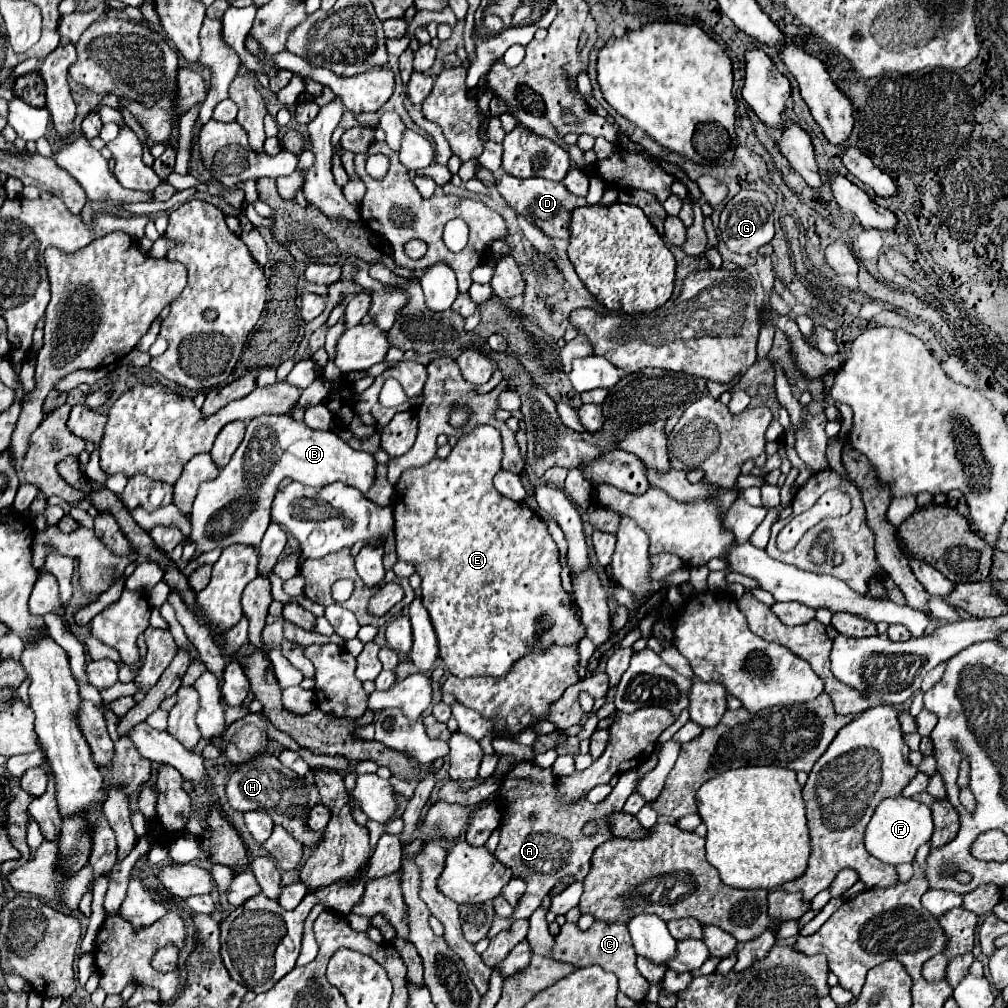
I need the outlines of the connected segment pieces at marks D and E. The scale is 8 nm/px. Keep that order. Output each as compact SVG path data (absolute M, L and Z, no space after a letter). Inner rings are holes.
M504 174L498 184L496 184L498 192L502 194L502 198L524 218L534 220L534 224L552 238L570 238L570 216L574 208L586 206L586 198L574 196L570 194L564 184L560 182L552 182L552 180L542 180L542 178L514 178L510 174Z
M478 426L474 432L470 432L470 434L466 434L466 436L462 436L458 440L458 444L452 448L448 458L444 458L444 460L434 458L426 466L410 468L408 472L404 472L400 476L400 480L398 480L398 484L394 486L394 496L392 496L392 508L394 508L394 520L396 520L394 534L396 534L398 560L414 564L416 572L422 574L422 602L424 602L424 606L426 606L426 610L430 614L432 626L436 630L440 656L442 656L442 660L446 664L446 670L450 674L458 676L458 678L506 676L510 672L512 664L518 658L522 658L526 652L530 652L534 646L544 648L548 644L576 644L586 634L582 622L576 618L576 610L572 606L570 596L562 588L562 582L560 582L560 554L558 554L556 542L548 534L546 522L534 510L530 510L530 506L526 502L514 502L514 500L502 496L492 486L492 478L500 470L500 462L502 462L500 432L496 428L490 428L490 426Z

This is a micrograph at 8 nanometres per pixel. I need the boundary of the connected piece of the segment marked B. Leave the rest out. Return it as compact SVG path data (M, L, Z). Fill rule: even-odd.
M286 414L258 416L246 424L242 444L234 452L232 460L220 470L218 478L200 484L190 512L192 532L188 540L196 544L198 552L228 548L236 542L258 546L270 524L274 492L284 478L298 480L308 486L344 482L360 492L368 492L376 480L376 466L378 462L372 454L350 448L334 432L312 430L304 422L296 422Z

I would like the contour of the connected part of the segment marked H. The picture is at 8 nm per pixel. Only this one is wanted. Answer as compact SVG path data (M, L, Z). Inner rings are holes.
M256 756L254 760L242 764L228 780L226 784L228 802L234 810L248 812L248 810L262 810L272 816L274 824L284 826L298 842L304 844L304 848L316 846L322 840L320 832L314 832L312 828L306 828L306 814L310 814L310 808L320 802L318 788L314 786L314 780L310 774L298 776L290 768L284 768L276 756Z

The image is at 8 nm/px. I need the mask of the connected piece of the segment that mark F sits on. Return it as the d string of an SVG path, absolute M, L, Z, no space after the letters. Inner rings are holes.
M886 798L876 806L876 812L872 816L872 820L866 826L866 834L864 834L864 842L866 842L866 850L886 862L886 864L902 864L902 862L912 862L916 850L926 844L930 840L934 832L934 824L932 824L932 810L912 798Z

